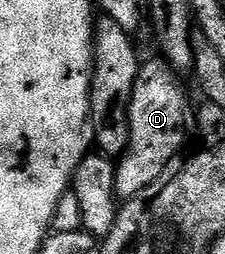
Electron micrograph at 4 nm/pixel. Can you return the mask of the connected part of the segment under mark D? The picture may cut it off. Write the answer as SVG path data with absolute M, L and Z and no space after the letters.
M162 60L144 61L139 67L139 75L133 84L133 96L129 100L131 139L127 141L127 151L115 166L115 192L120 199L136 198L145 188L149 188L149 184L161 176L169 160L180 153L188 141L187 94L175 78L178 78L176 71Z

